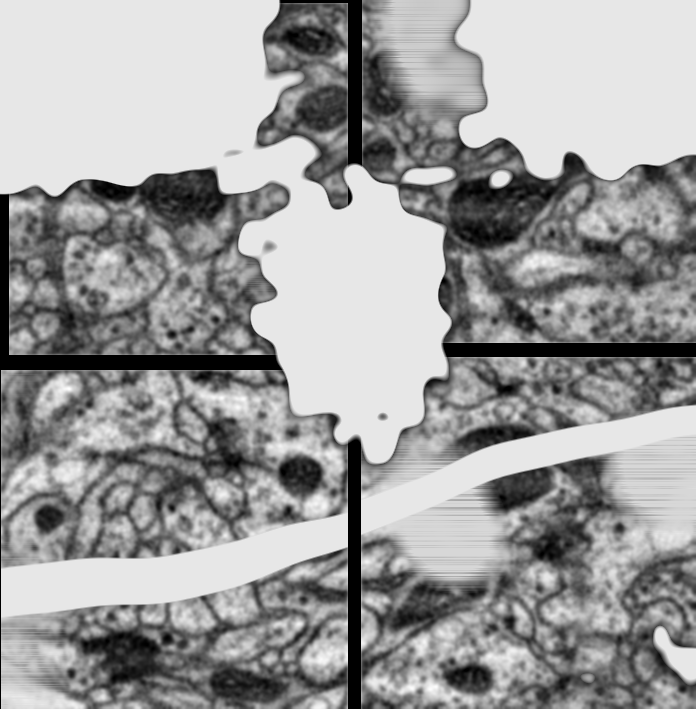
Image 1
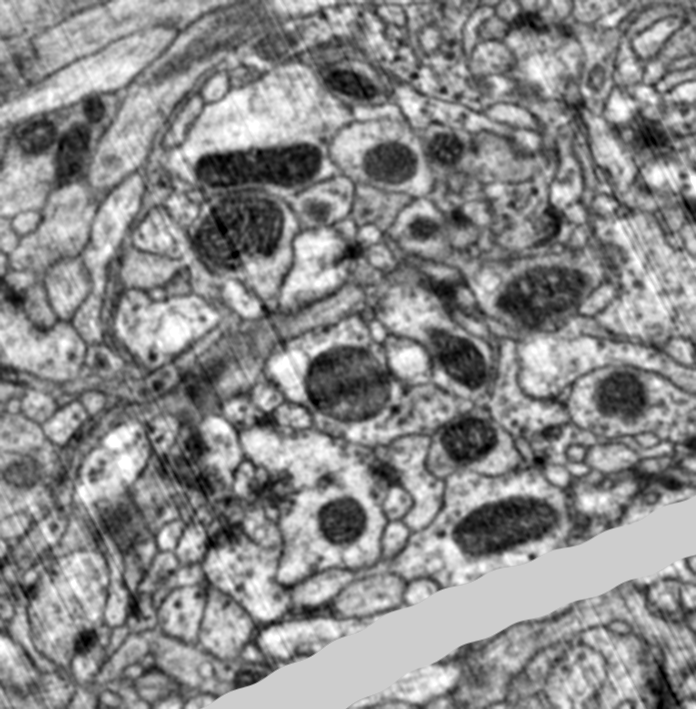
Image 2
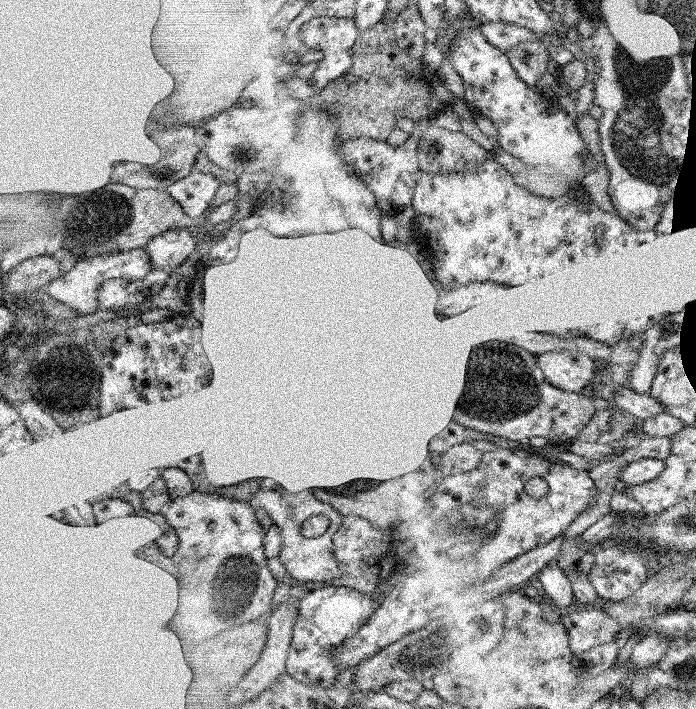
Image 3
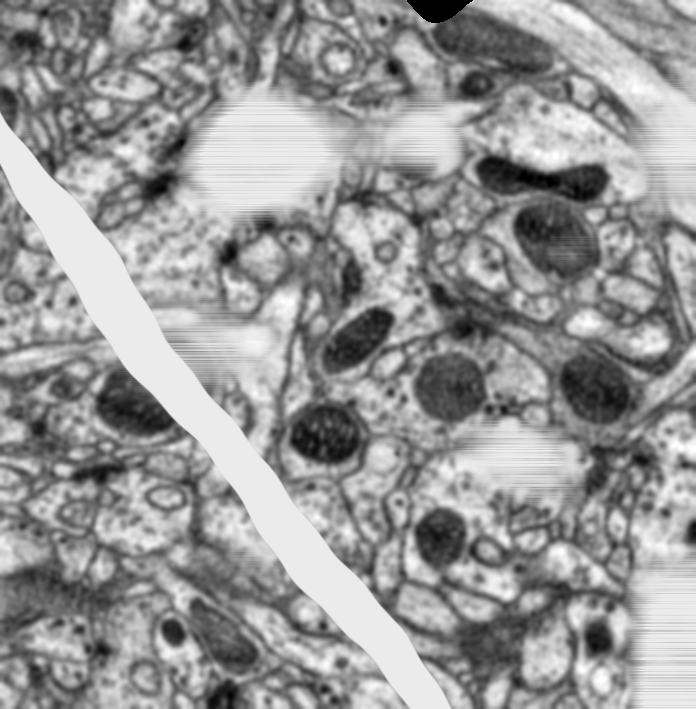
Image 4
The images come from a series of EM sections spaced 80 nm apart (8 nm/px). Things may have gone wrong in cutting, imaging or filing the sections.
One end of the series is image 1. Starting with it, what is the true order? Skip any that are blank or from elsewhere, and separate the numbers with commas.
1, 2, 4, 3

